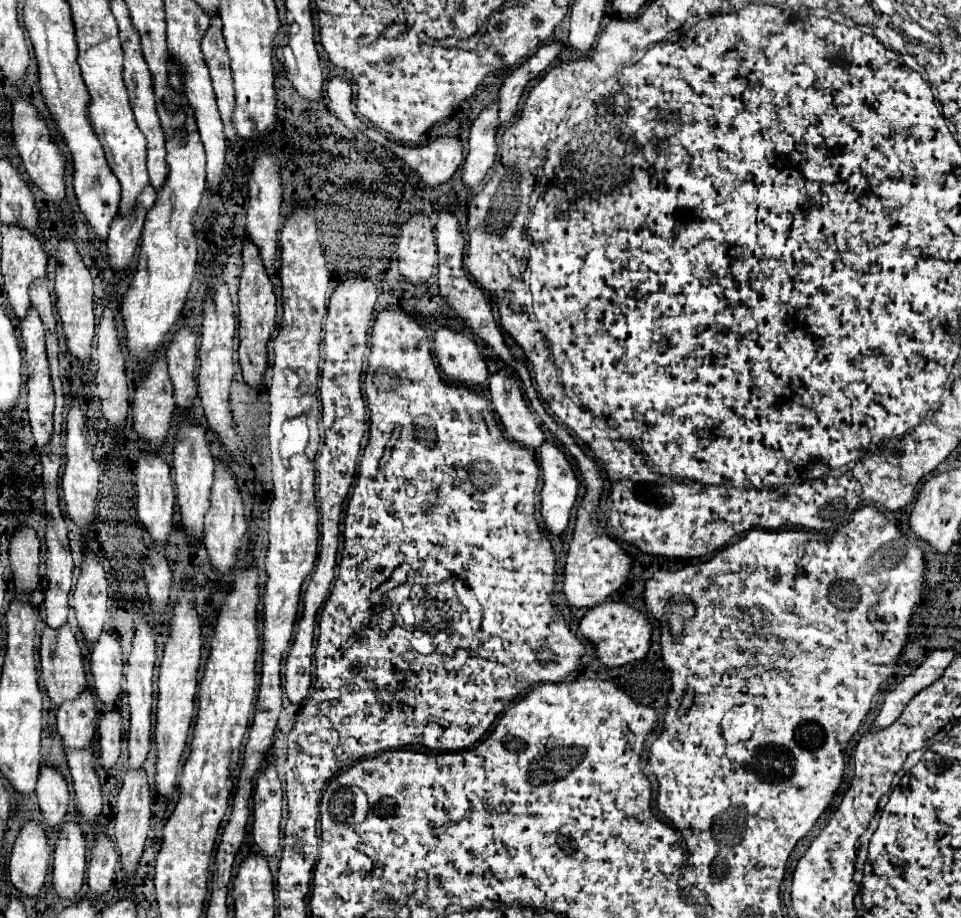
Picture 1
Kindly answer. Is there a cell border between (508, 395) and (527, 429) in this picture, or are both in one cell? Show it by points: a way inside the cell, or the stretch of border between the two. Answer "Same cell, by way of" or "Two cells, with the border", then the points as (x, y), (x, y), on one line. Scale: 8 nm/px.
Same cell, by way of (522, 411)

